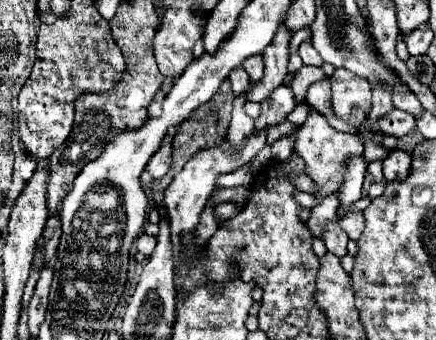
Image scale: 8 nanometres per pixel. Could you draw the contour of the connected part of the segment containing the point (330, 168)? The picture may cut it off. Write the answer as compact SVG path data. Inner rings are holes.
M311 108L307 122L295 134L293 152L297 152L303 158L305 174L317 184L317 192L313 196L321 202L325 196L333 194L337 190L337 186L341 184L341 162L345 162L345 158L349 158L349 154L363 154L363 144L359 142L357 134L343 134L343 132L333 130L327 124L327 120L315 108Z

